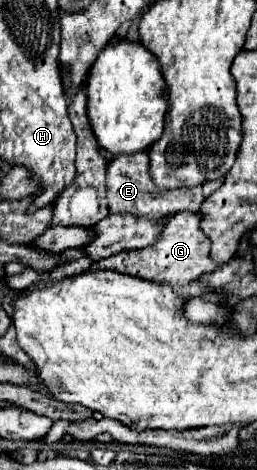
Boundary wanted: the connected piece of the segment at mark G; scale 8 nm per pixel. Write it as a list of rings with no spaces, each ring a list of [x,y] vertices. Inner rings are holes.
[[[176,212],[172,216],[168,216],[164,230],[160,234],[160,238],[142,248],[142,250],[130,250],[130,252],[120,252],[118,256],[100,260],[98,264],[92,264],[86,272],[98,272],[98,270],[118,270],[122,274],[130,274],[130,276],[138,276],[142,280],[150,280],[150,282],[166,282],[174,288],[174,292],[178,292],[182,298],[194,298],[194,296],[202,296],[206,292],[210,292],[210,288],[204,288],[204,284],[200,284],[200,276],[214,270],[214,262],[210,260],[210,240],[206,238],[206,234],[200,230],[200,214],[194,212]]]

